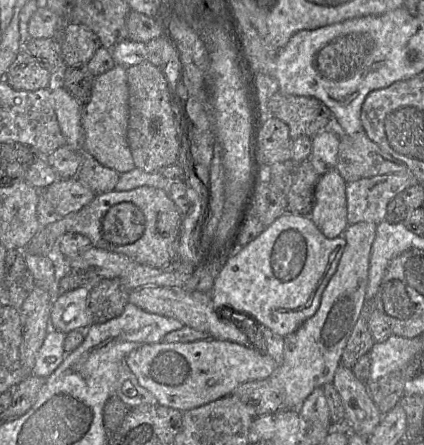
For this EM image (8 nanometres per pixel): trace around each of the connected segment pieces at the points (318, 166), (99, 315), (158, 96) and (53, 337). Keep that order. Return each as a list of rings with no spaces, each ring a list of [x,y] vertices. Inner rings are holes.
[[[324,130],[312,138],[312,151],[308,158],[319,176],[336,169],[340,137],[332,130]]]
[[[101,279],[89,291],[88,307],[92,323],[101,323],[119,316],[129,302],[129,291],[118,279]]]
[[[149,61],[126,67],[129,87],[129,123],[127,139],[136,168],[158,173],[163,167],[176,164],[179,143],[176,121],[169,104],[169,86],[163,71]]]
[[[50,328],[38,351],[32,374],[47,378],[57,369],[66,356],[64,350],[65,337],[65,333]]]

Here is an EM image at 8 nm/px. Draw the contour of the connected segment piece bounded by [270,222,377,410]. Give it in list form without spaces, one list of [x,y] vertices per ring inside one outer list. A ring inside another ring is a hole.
[[[359,222],[348,225],[340,235],[346,240],[346,246],[339,260],[337,269],[324,289],[317,312],[307,319],[294,332],[284,337],[284,355],[282,363],[271,374],[283,393],[284,408],[298,410],[306,397],[317,387],[333,381],[337,368],[341,365],[342,353],[352,330],[365,305],[368,285],[368,272],[372,244],[376,236],[376,226],[372,222]]]

